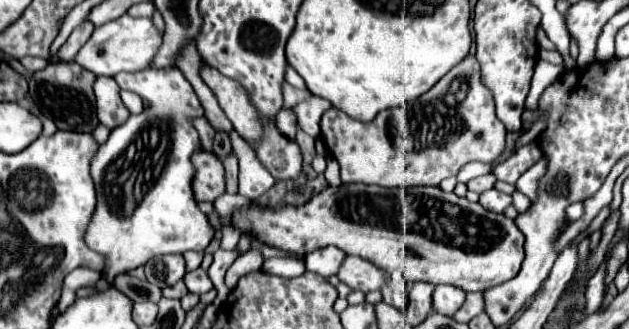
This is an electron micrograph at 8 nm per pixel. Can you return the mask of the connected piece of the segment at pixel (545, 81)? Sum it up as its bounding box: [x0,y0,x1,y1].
[524,60,564,110]

